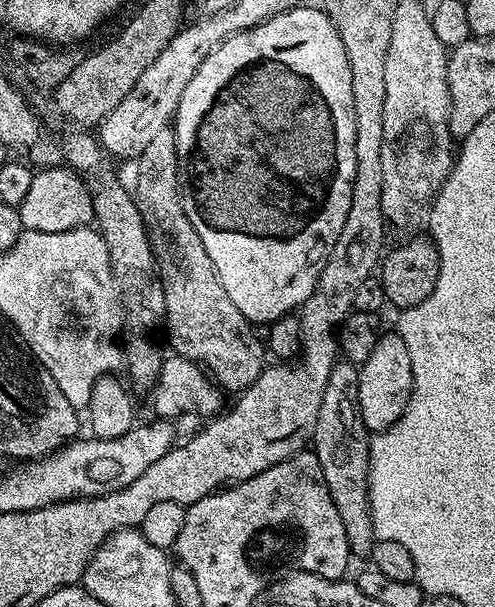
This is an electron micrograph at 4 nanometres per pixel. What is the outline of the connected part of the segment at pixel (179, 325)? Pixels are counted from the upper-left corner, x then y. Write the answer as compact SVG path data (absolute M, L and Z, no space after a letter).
M171 127L163 128L146 150L142 150L134 167L135 204L140 208L155 252L155 263L162 273L166 300L163 327L168 328L171 351L200 365L221 389L239 394L264 372L266 348L261 337L260 340L256 337L257 329L252 321L230 302L230 294L226 294L218 270L214 270L214 262L210 262L210 254L206 254L206 246L202 246L202 238L198 238L198 230L194 230L186 214L175 131Z

